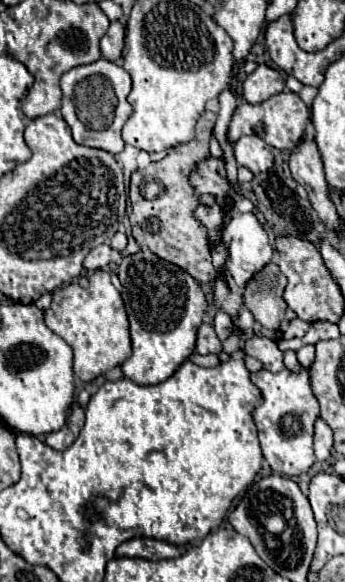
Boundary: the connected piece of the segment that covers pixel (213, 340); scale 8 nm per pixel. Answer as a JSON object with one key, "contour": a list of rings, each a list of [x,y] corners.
{"contour":[[[202,324],[198,330],[198,342],[196,342],[196,352],[198,354],[216,354],[220,362],[230,360],[230,356],[222,350],[222,342],[218,340],[214,328],[210,324]]]}

